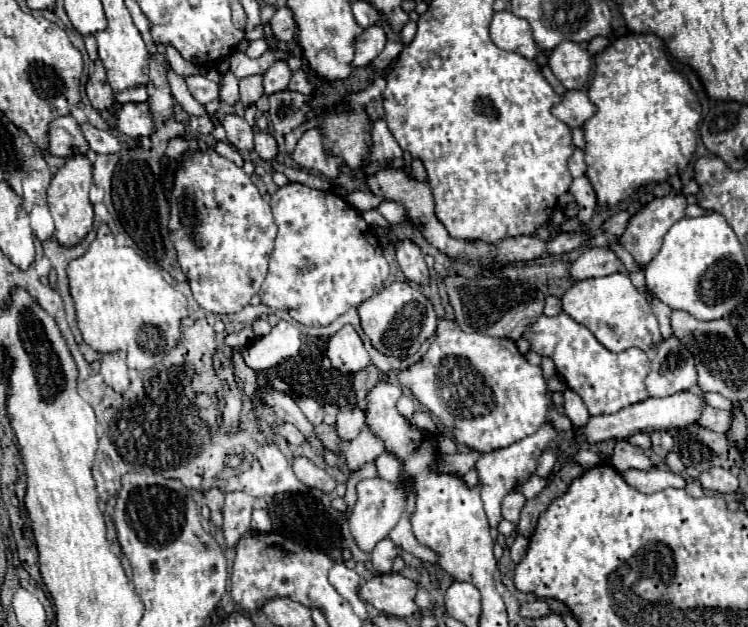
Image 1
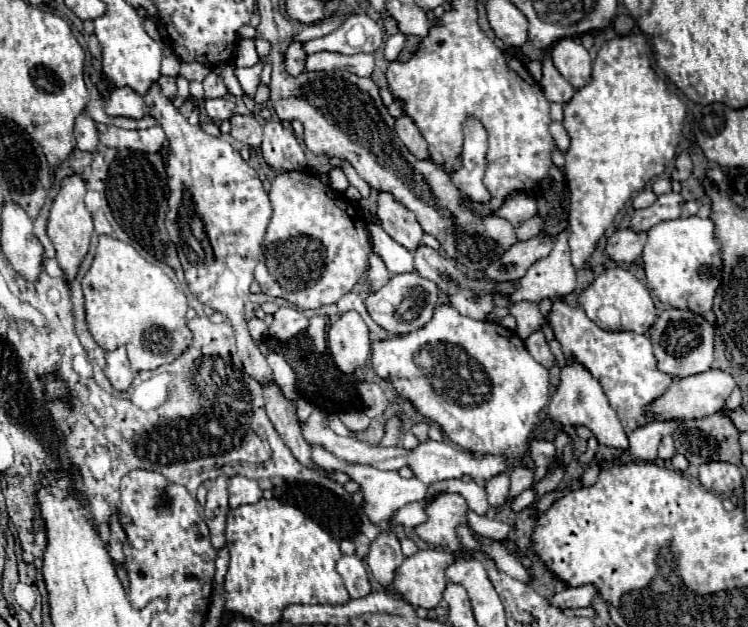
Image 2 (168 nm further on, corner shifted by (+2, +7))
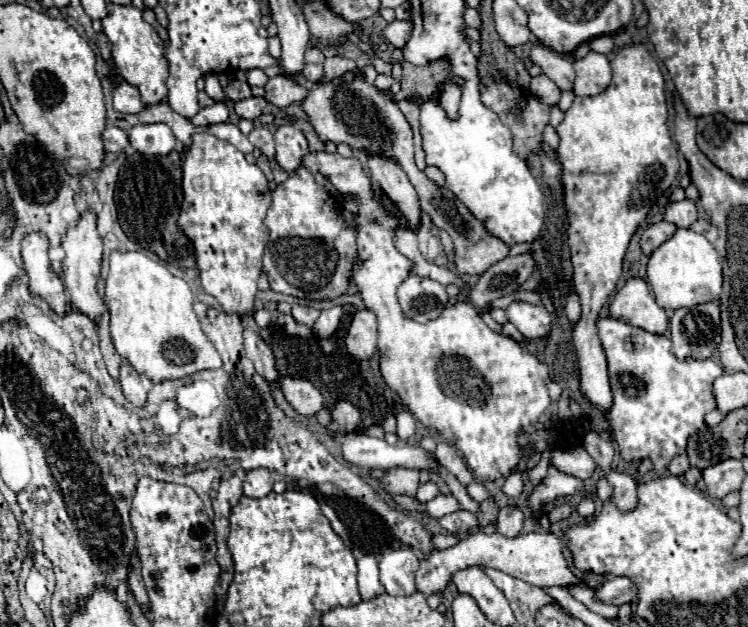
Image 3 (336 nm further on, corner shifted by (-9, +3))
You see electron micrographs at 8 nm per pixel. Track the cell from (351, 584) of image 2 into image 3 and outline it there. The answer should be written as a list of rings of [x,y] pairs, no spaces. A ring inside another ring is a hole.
[[[362,555],[358,559],[358,587],[364,601],[384,593],[384,585],[380,583],[378,575],[378,561],[374,555]]]

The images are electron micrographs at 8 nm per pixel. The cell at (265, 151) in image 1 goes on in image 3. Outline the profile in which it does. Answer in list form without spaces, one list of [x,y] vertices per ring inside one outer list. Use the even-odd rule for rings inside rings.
[[[294,125],[278,127],[276,135],[276,161],[278,165],[292,173],[302,165],[302,155],[308,153],[308,141]]]

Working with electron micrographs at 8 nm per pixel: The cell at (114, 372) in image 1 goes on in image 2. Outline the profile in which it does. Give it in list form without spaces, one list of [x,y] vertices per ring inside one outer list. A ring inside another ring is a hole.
[[[119,347],[115,351],[107,351],[105,353],[105,359],[107,359],[107,367],[105,367],[105,375],[109,377],[111,385],[117,389],[117,391],[125,391],[131,381],[133,381],[133,371],[129,367],[129,361],[127,361],[127,355],[125,355],[125,349]]]

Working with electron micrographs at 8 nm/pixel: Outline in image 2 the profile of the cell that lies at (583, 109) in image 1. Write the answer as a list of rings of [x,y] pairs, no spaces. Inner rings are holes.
[[[551,59],[543,61],[543,79],[539,85],[543,87],[543,93],[551,103],[567,105],[575,93],[575,87],[569,85],[569,81],[553,67]]]

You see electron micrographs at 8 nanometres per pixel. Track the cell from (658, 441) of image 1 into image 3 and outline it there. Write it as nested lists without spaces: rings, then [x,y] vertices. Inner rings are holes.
[[[678,455],[678,457],[674,457],[672,459],[672,463],[670,463],[670,467],[668,467],[668,471],[672,473],[672,475],[676,475],[676,477],[680,477],[680,475],[684,475],[686,471],[688,471],[688,457],[686,455]]]

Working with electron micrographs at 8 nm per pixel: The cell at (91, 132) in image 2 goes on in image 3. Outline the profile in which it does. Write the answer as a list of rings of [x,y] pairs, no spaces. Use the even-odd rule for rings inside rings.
[[[112,123],[106,125],[102,137],[104,137],[104,151],[106,153],[120,153],[128,147],[128,133]]]

